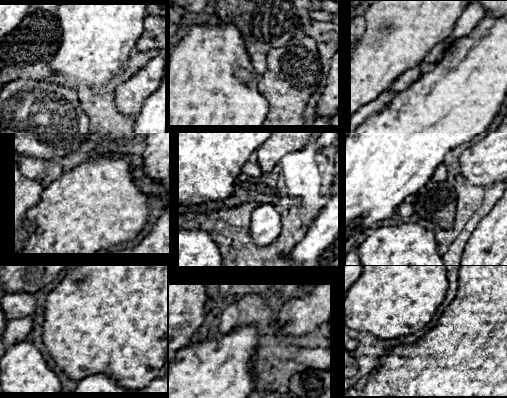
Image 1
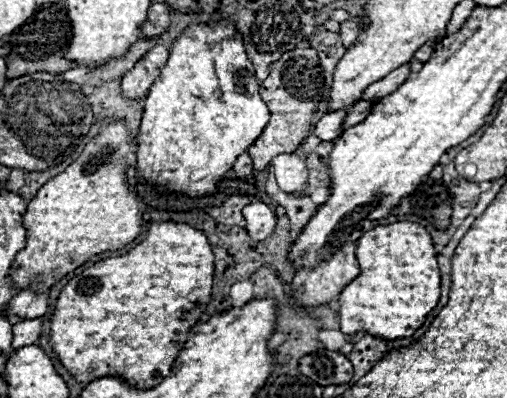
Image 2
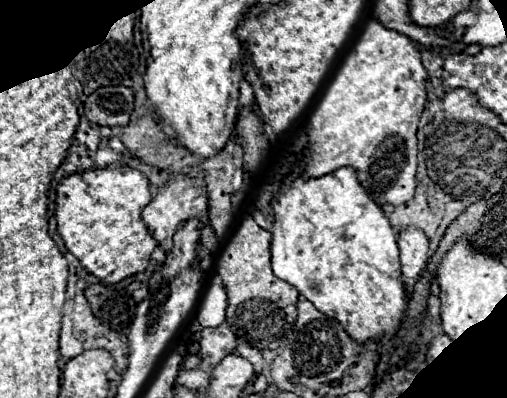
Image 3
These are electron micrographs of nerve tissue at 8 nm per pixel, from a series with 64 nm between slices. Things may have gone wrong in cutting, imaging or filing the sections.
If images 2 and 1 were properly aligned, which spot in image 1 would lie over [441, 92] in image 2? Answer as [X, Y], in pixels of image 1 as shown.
[454, 92]

